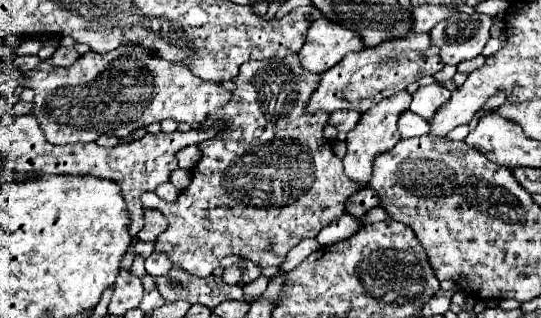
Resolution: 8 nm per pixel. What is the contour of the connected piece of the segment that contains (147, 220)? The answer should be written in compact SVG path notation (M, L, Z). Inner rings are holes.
M144 209L144 227L138 233L138 239L154 241L166 227L168 227L168 223L164 221L164 215L158 209Z

